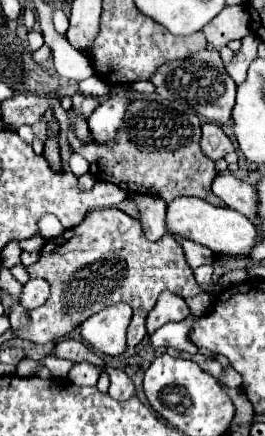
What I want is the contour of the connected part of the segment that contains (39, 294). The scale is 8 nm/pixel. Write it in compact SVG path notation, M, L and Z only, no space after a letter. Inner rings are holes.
M32 278L26 282L26 286L20 294L20 304L26 310L34 310L48 300L48 294L50 294L50 286L42 278Z

